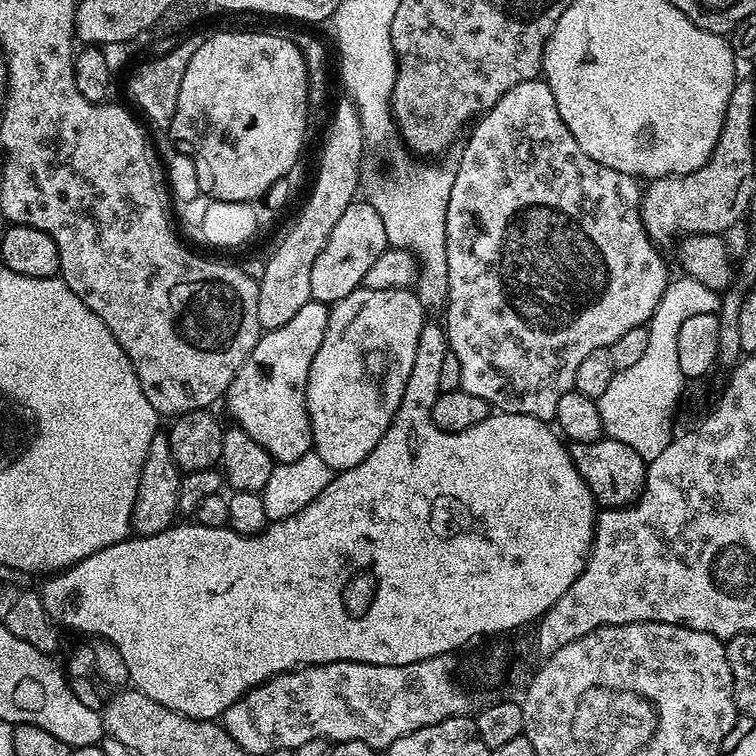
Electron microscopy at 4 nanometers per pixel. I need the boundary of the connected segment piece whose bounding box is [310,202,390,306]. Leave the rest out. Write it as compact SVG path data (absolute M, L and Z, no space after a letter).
M353 202L346 214L338 218L326 238L326 246L322 246L322 254L318 254L314 258L314 266L310 266L312 299L331 306L349 296L355 288L363 285L366 270L374 266L378 254L382 254L389 246L386 226L382 226L378 210L374 210L374 206L367 202Z

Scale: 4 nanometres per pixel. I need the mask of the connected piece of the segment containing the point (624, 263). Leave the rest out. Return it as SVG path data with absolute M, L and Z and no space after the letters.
M537 78L518 82L518 86L502 94L498 103L475 121L474 127L476 129L472 133L467 133L468 141L464 144L460 164L455 165L456 177L450 190L450 206L446 206L446 339L449 349L458 358L458 366L462 368L460 388L463 391L478 394L478 398L486 398L493 409L501 412L513 412L533 416L535 420L552 422L555 421L562 394L575 389L574 374L578 374L582 358L586 358L590 350L609 348L618 342L618 338L622 338L622 334L626 334L626 330L645 327L666 290L670 273L660 257L661 249L648 237L640 217L642 188L641 185L636 185L639 184L637 177L610 170L610 166L602 166L602 162L594 162L594 158L590 158L590 154L578 146L574 134L570 134L566 122L562 122L562 114L558 114L558 106L547 80Z

